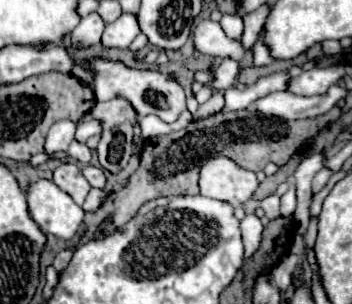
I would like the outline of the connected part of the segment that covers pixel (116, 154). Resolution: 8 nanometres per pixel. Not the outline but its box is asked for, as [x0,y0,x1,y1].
[90,97,138,173]

